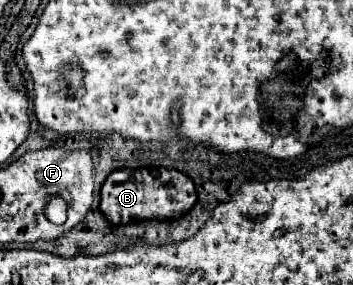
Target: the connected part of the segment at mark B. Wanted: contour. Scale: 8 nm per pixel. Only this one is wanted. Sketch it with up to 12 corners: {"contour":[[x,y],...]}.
{"contour":[[119,168],[101,186],[115,226],[179,218],[197,200],[175,168]]}

